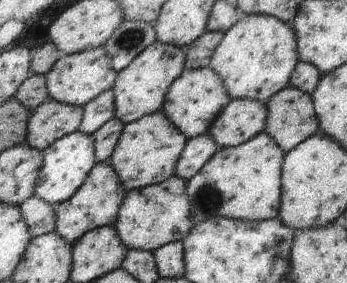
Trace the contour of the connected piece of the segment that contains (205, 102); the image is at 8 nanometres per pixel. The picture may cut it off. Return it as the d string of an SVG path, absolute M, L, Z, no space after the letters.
M186 69L169 88L163 110L188 139L191 139L209 133L213 123L231 100L225 82L214 69Z

